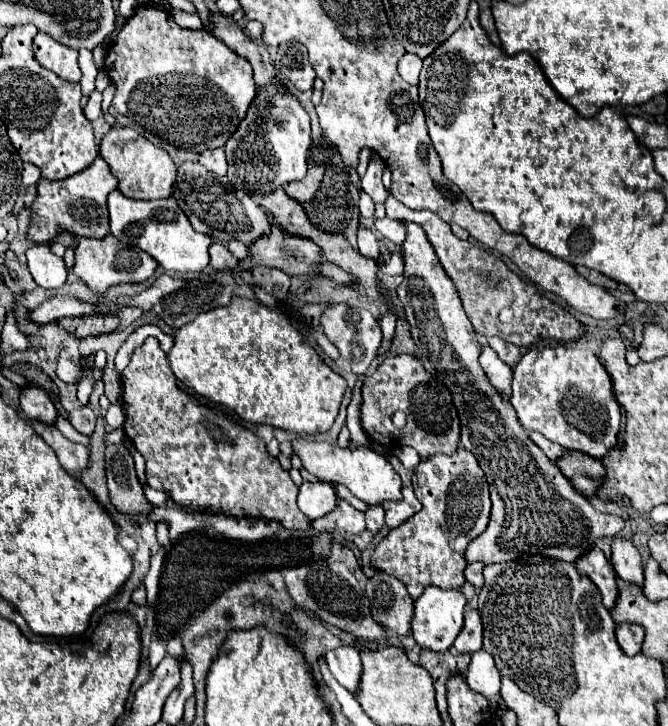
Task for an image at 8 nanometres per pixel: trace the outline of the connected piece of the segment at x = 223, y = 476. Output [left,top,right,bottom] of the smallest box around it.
[121,337,309,529]

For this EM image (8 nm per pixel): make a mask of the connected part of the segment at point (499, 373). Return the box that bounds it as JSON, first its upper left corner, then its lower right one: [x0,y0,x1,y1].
[479,347,513,401]

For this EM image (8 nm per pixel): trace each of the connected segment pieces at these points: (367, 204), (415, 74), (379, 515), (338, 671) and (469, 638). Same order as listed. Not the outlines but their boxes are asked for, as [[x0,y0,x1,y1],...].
[[359,189,377,233],[399,53,421,85],[365,505,385,533],[325,645,361,693],[453,611,483,653]]

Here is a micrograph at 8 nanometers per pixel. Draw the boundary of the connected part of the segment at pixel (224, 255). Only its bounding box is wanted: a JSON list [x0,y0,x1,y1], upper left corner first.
[209,243,239,269]

